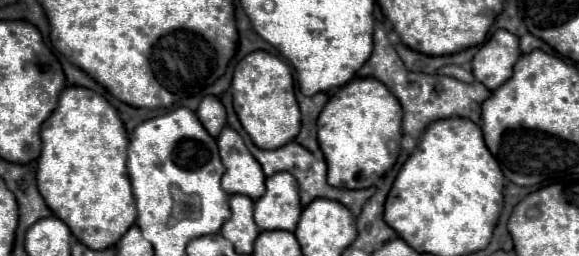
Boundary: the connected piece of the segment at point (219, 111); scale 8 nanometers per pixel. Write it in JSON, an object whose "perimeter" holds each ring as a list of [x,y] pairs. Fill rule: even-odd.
{"perimeter":[[[207,95],[207,97],[201,101],[201,105],[199,105],[199,109],[197,109],[197,117],[201,119],[203,127],[205,127],[205,129],[209,131],[209,135],[213,135],[213,137],[217,137],[217,135],[221,133],[221,129],[225,127],[225,123],[227,123],[225,107],[223,107],[223,103],[221,103],[217,97],[213,97],[213,95]]]}

